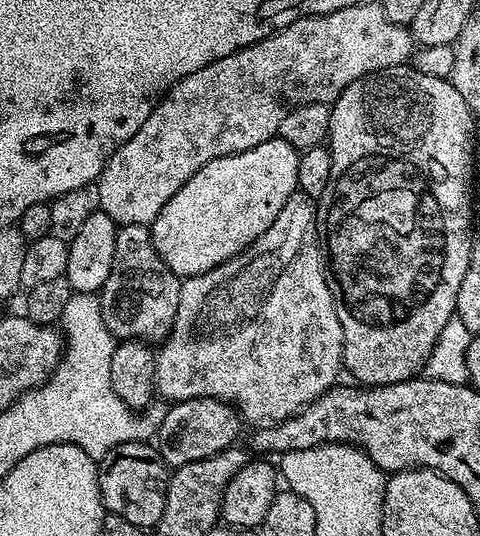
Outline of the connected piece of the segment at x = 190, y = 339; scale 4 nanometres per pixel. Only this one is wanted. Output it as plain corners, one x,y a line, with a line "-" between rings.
302,192
291,194
289,200
285,200
285,208
277,212
277,220
269,224
267,231
256,242
251,243
247,249
229,261
222,262
217,268
180,281
177,316
173,320
173,328
163,339
155,356
155,394
158,397
168,398
166,401
171,404
194,398
219,398
223,402
230,402
238,410
239,417
244,423
252,422
252,427
258,428
274,426
276,422
291,418
336,385
338,378
335,377
341,374
343,364
343,329
341,320
337,320
337,308
333,304
333,296
327,283
325,255
321,249
319,229
315,223
318,215
316,199

